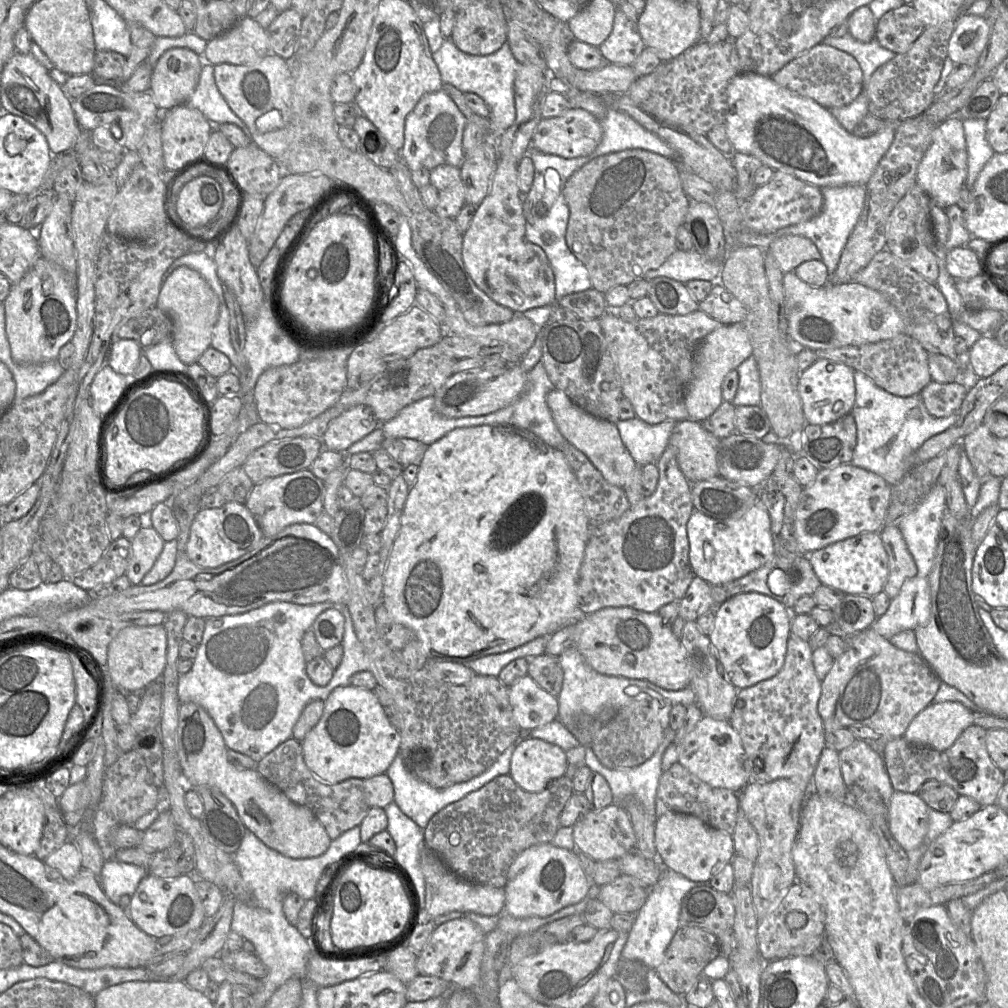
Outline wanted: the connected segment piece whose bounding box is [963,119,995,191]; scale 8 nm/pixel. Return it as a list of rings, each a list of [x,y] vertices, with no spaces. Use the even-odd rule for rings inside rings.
[[[985,119],[963,120],[964,135],[967,146],[967,177],[965,186],[972,191],[974,183],[987,162],[995,152],[986,137]]]

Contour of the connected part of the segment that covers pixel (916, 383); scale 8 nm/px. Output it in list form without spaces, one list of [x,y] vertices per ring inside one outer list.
[[[906,333],[875,343],[815,351],[818,359],[830,359],[861,371],[878,387],[896,396],[909,397],[920,394],[932,381],[928,367],[929,353]]]

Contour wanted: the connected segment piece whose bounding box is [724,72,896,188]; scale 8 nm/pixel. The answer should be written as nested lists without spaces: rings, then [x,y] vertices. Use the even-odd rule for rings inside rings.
[[[740,72],[731,80],[727,87],[727,104],[724,124],[734,152],[754,156],[763,166],[786,172],[818,188],[866,185],[895,137],[895,122],[888,122],[870,137],[857,137],[846,131],[827,108],[776,84],[772,77],[755,73]]]

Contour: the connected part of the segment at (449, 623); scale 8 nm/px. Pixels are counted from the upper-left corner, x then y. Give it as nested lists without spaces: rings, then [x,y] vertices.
[[[481,425],[464,428],[456,428],[434,443],[427,446],[422,461],[418,467],[417,477],[414,485],[410,488],[404,509],[400,519],[400,529],[394,540],[392,550],[389,556],[389,562],[384,573],[382,604],[386,608],[388,614],[394,621],[400,623],[414,631],[420,640],[424,649],[427,661],[446,661],[461,664],[477,658],[489,655],[506,652],[518,646],[521,646],[539,636],[550,636],[559,628],[571,624],[579,617],[578,614],[578,579],[580,569],[585,556],[585,551],[589,541],[590,523],[585,512],[585,503],[581,493],[577,479],[570,469],[563,453],[557,448],[553,448],[543,442],[528,430],[517,428],[511,425]]]

